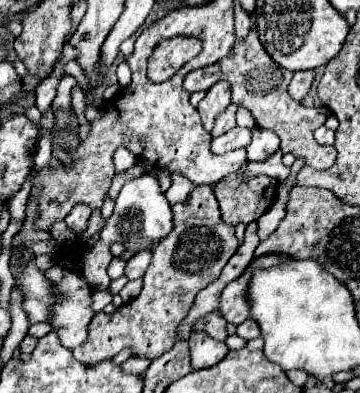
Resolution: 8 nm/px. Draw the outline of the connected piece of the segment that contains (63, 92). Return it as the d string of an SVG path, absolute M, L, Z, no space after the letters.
M68 74L64 75L58 86L57 95L52 102L52 109L55 116L59 110L68 111L71 109L71 90L76 84L75 78Z

